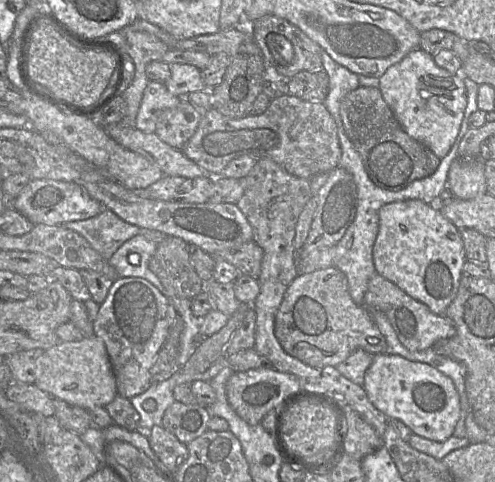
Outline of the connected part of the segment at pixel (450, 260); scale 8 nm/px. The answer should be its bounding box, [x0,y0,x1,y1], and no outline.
[373,199,466,315]

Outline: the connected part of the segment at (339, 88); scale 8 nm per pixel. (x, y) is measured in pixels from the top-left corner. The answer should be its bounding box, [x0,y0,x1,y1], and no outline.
[322,49,380,129]

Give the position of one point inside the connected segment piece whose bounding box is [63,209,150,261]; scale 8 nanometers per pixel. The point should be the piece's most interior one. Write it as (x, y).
(106, 233)

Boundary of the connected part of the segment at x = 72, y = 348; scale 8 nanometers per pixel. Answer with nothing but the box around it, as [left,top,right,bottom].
[35,335,117,409]

